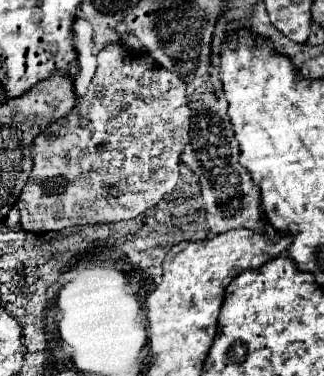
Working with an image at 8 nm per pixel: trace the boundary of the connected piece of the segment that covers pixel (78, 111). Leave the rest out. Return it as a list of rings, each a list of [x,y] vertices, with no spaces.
[[[107,44],[97,54],[97,72],[91,80],[91,86],[85,96],[81,96],[85,102],[77,102],[77,106],[63,118],[59,118],[55,124],[51,124],[47,130],[43,130],[35,142],[33,142],[33,170],[29,176],[29,182],[25,184],[21,192],[21,226],[29,232],[49,232],[49,230],[63,230],[75,224],[93,224],[93,222],[113,222],[113,220],[127,220],[143,214],[145,210],[159,204],[159,200],[169,194],[179,178],[179,156],[189,142],[189,118],[193,114],[189,100],[187,100],[187,84],[181,76],[175,72],[169,72],[161,64],[157,64],[145,50],[135,50],[123,44]]]

